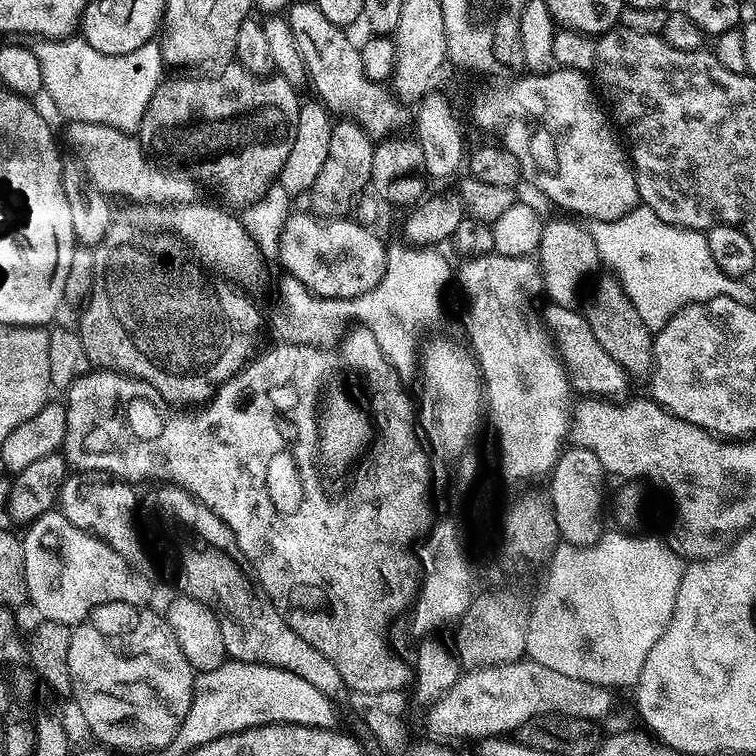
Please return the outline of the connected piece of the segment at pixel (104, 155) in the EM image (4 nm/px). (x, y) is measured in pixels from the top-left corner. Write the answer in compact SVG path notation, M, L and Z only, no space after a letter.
M74 122L68 128L70 140L77 150L75 153L79 159L83 160L84 169L91 176L92 184L105 196L109 198L121 196L124 200L137 200L140 204L181 204L181 206L187 206L197 199L197 181L191 175L188 177L183 176L180 172L167 172L166 169L159 168L154 161L148 160L152 158L135 135L122 130L114 130L110 126L91 124L90 122Z

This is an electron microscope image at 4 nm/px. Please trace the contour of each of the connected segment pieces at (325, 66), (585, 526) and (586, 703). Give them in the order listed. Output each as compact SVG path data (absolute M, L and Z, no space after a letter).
M289 3L286 19L294 36L294 46L304 63L306 80L312 83L313 90L317 92L313 93L330 112L359 120L373 138L387 138L403 129L400 127L407 120L409 123L410 112L399 104L401 101L391 91L388 93L383 83L371 80L366 70L362 70L362 54L357 41L352 41L345 29L330 22L317 4Z
M580 445L564 449L549 475L550 497L555 522L558 523L561 541L576 548L589 548L603 536L604 510L604 467L592 450Z
M521 658L515 660L512 664L503 664L502 666L494 666L493 668L473 668L471 670L465 671L463 675L459 677L459 680L454 682L454 686L450 687L450 690L440 698L440 700L431 707L430 713L432 713L428 718L428 728L436 736L449 736L452 740L473 740L473 742L479 742L482 740L487 740L490 736L498 736L501 738L507 737L515 728L520 728L524 723L527 722L531 716L536 716L535 718L545 718L551 717L553 714L558 716L569 716L570 718L580 718L588 719L592 721L603 721L607 719L612 713L612 704L614 702L612 696L614 696L613 691L600 684L595 684L594 682L582 682L582 678L570 678L567 674L558 674L558 670L549 670L546 666L542 666L538 662L529 660L527 658Z

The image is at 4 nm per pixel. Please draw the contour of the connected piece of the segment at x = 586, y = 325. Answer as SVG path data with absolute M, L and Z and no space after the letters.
M555 306L549 307L549 312L546 312L546 323L549 331L552 333L552 337L558 351L561 355L561 359L565 363L565 367L568 369L570 379L574 385L577 393L583 394L588 398L599 398L607 400L624 400L629 397L631 379L622 366L618 365L618 362L611 358L610 354L607 354L606 350L602 348L598 343L598 338L594 338L594 330L590 330L590 322L586 319L583 311L576 308L558 308Z

